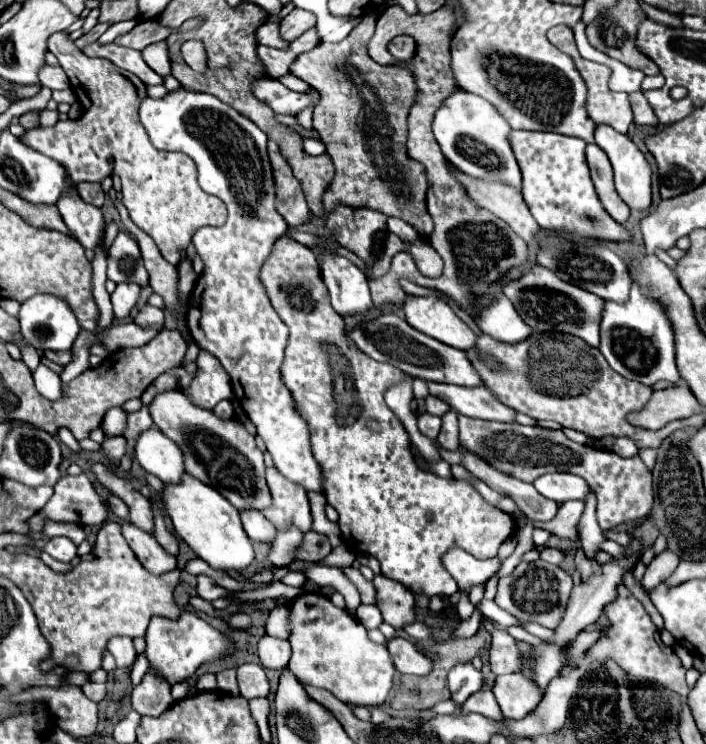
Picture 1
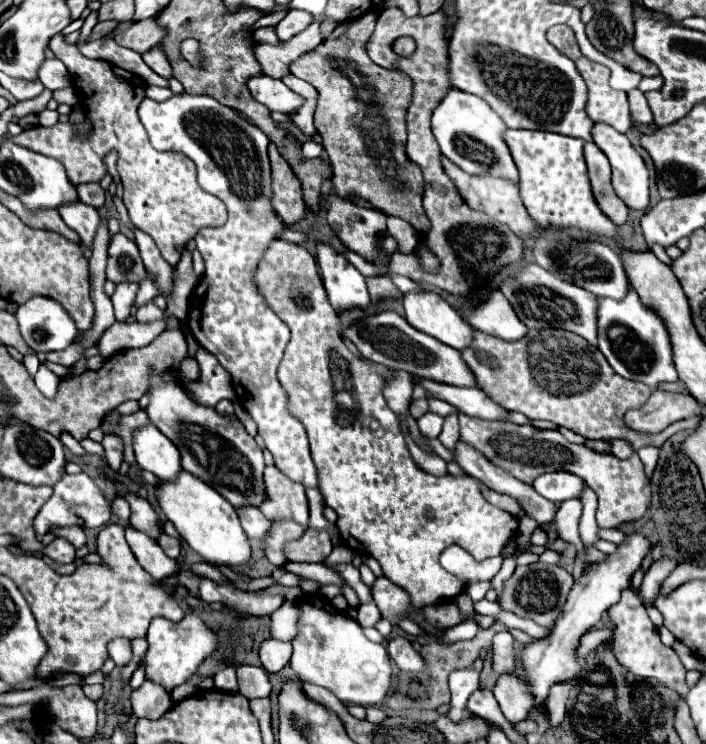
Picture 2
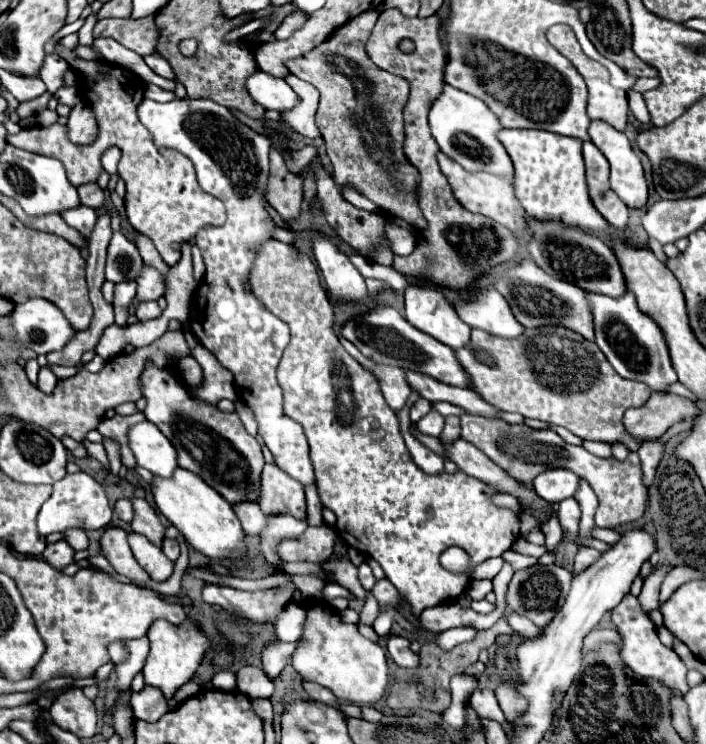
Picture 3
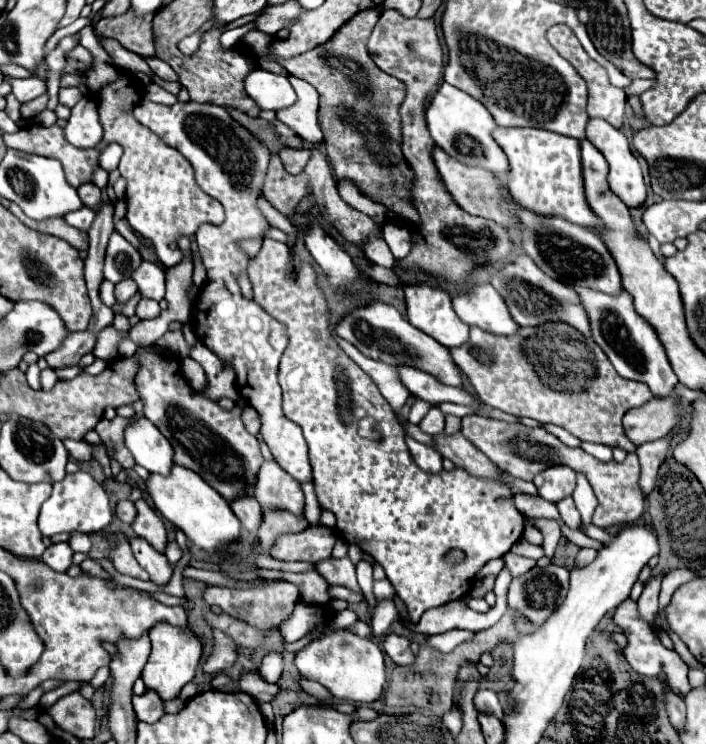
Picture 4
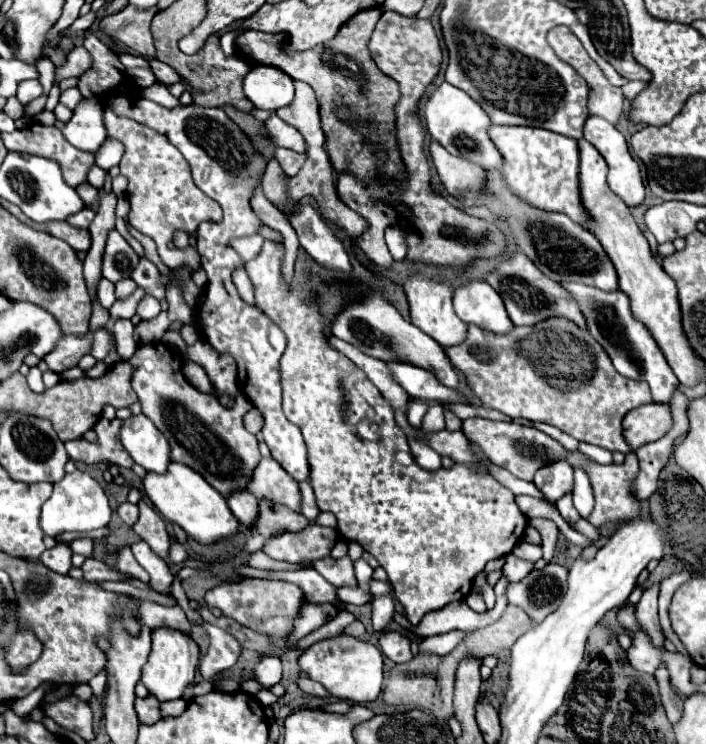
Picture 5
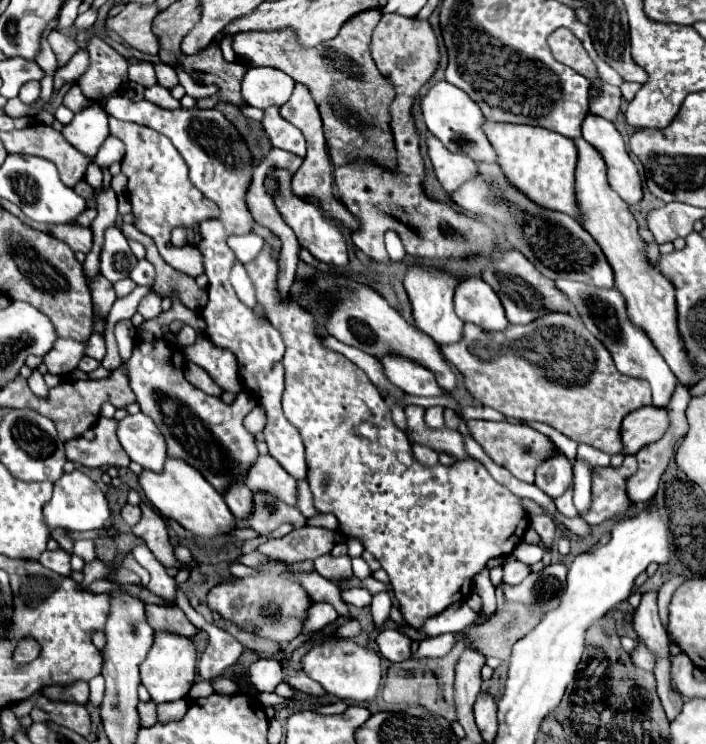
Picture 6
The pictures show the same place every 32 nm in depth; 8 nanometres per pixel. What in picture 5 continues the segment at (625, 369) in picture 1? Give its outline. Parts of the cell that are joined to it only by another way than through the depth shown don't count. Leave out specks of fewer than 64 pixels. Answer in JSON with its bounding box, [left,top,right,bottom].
[562,282,680,402]

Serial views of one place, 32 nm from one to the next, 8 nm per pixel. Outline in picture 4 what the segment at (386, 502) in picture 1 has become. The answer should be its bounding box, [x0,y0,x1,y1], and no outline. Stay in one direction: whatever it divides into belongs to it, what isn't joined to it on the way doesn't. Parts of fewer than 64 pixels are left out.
[248,240,522,624]

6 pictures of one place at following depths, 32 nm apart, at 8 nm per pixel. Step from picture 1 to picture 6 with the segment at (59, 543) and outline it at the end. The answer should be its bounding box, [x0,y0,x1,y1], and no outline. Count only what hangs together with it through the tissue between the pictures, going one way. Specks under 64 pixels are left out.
[38,548,70,576]

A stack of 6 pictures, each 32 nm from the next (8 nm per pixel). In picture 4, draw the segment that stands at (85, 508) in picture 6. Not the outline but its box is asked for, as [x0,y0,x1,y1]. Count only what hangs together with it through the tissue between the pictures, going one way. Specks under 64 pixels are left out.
[38,472,112,536]

